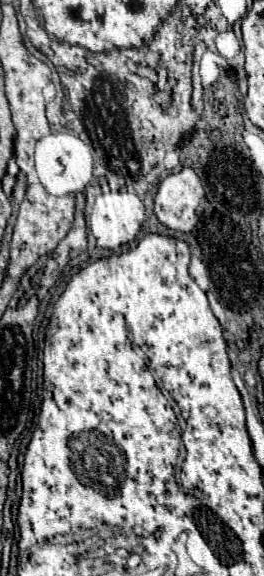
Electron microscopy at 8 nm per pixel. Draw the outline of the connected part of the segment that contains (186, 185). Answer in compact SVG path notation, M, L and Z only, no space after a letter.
M191 168L169 174L155 194L155 216L163 226L191 232L199 220L201 206L208 205L205 188Z

